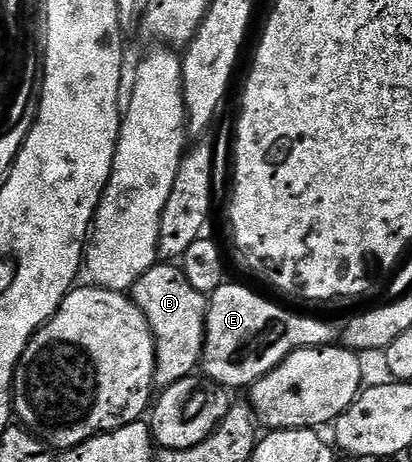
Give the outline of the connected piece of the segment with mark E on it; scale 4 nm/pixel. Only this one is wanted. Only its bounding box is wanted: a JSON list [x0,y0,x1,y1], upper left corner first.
[201,282,336,390]

